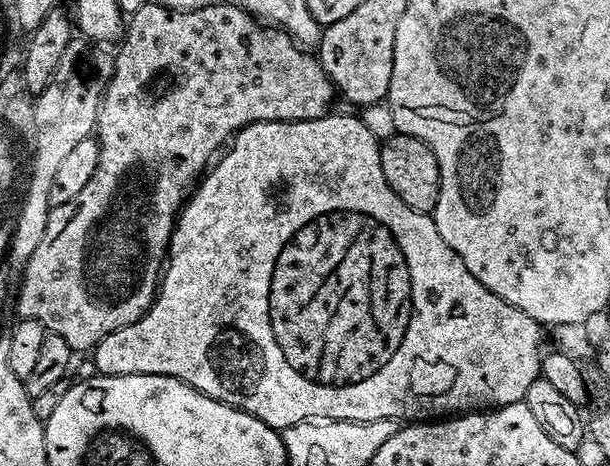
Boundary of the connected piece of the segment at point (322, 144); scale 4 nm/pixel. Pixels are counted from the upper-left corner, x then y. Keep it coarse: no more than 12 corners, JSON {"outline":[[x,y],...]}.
{"outline":[[360,116],[250,123],[98,374],[276,429],[526,400]]}

